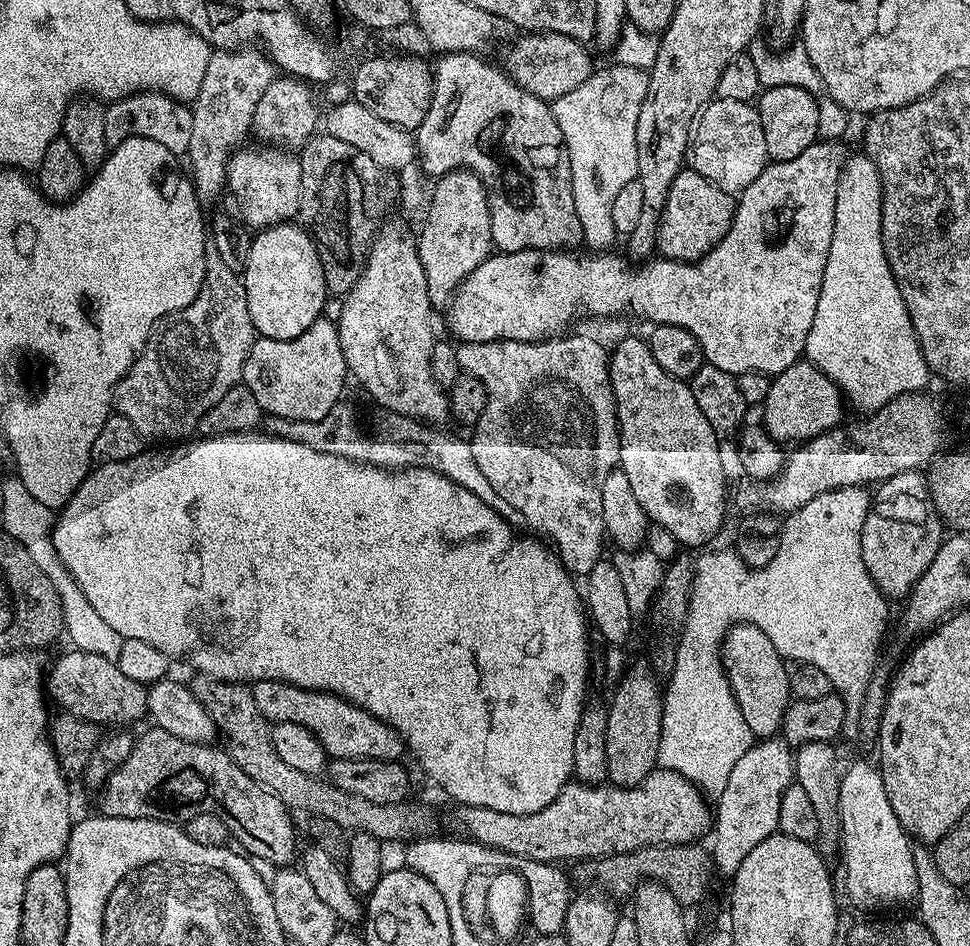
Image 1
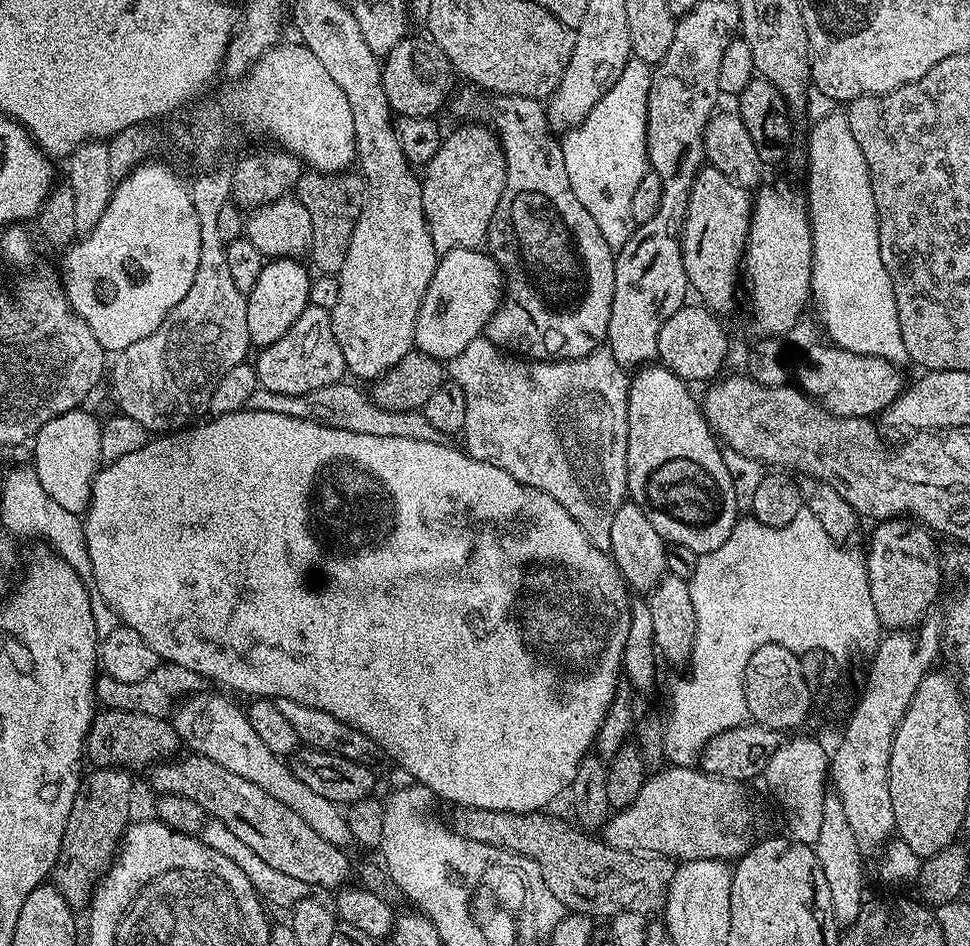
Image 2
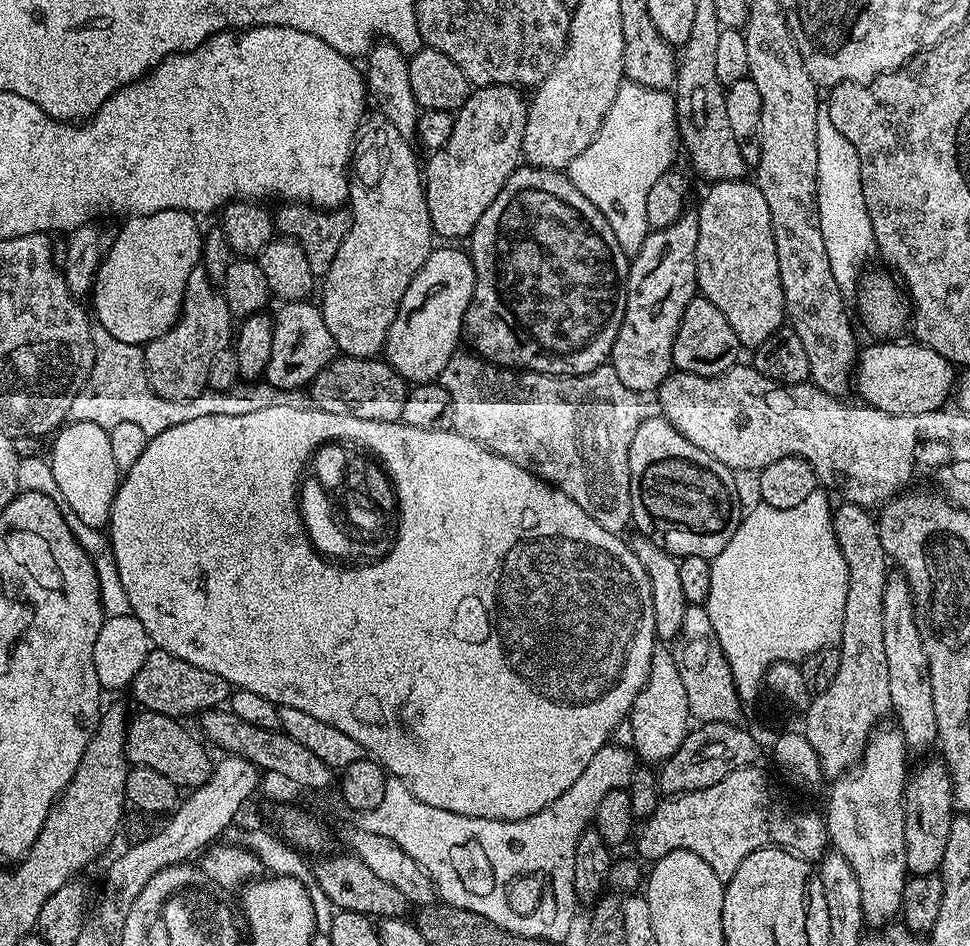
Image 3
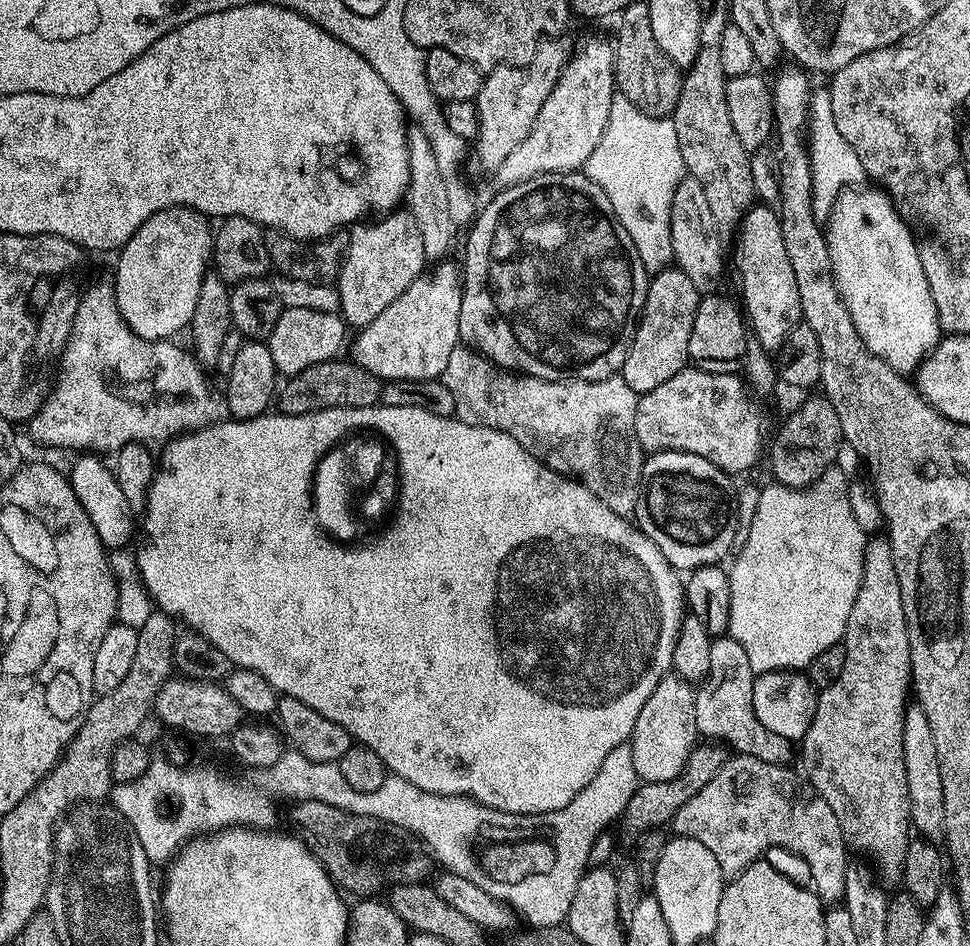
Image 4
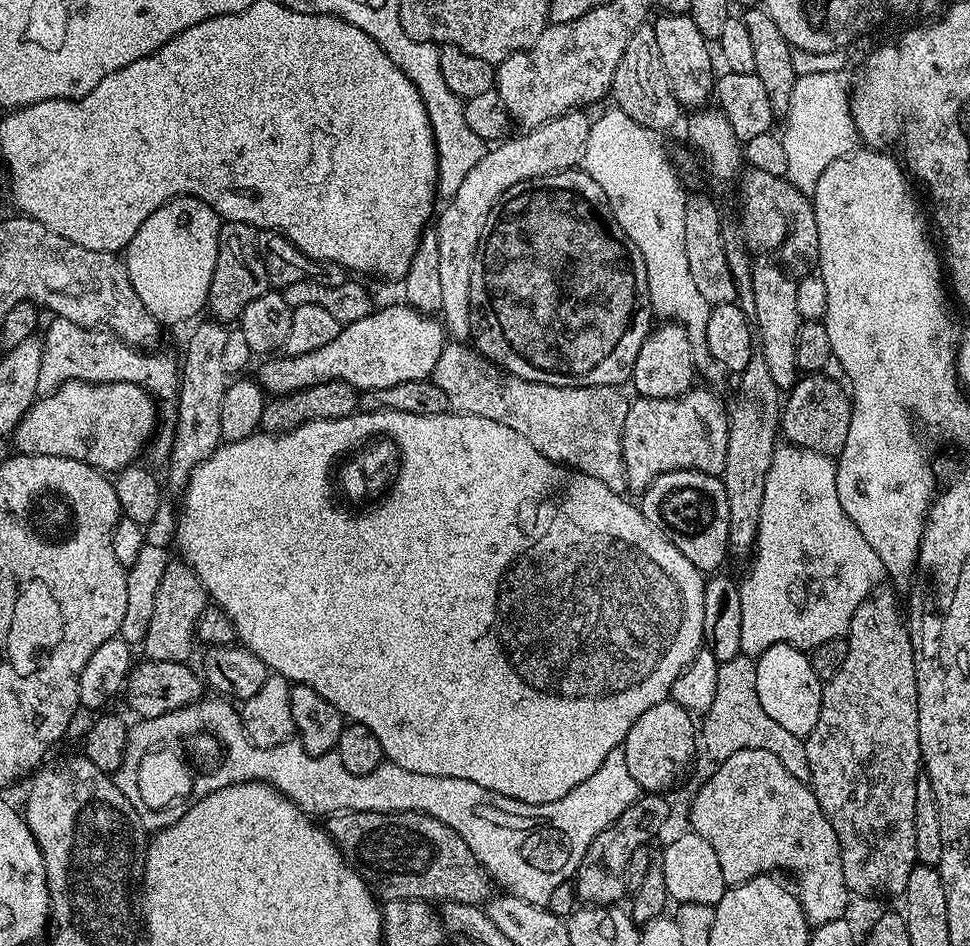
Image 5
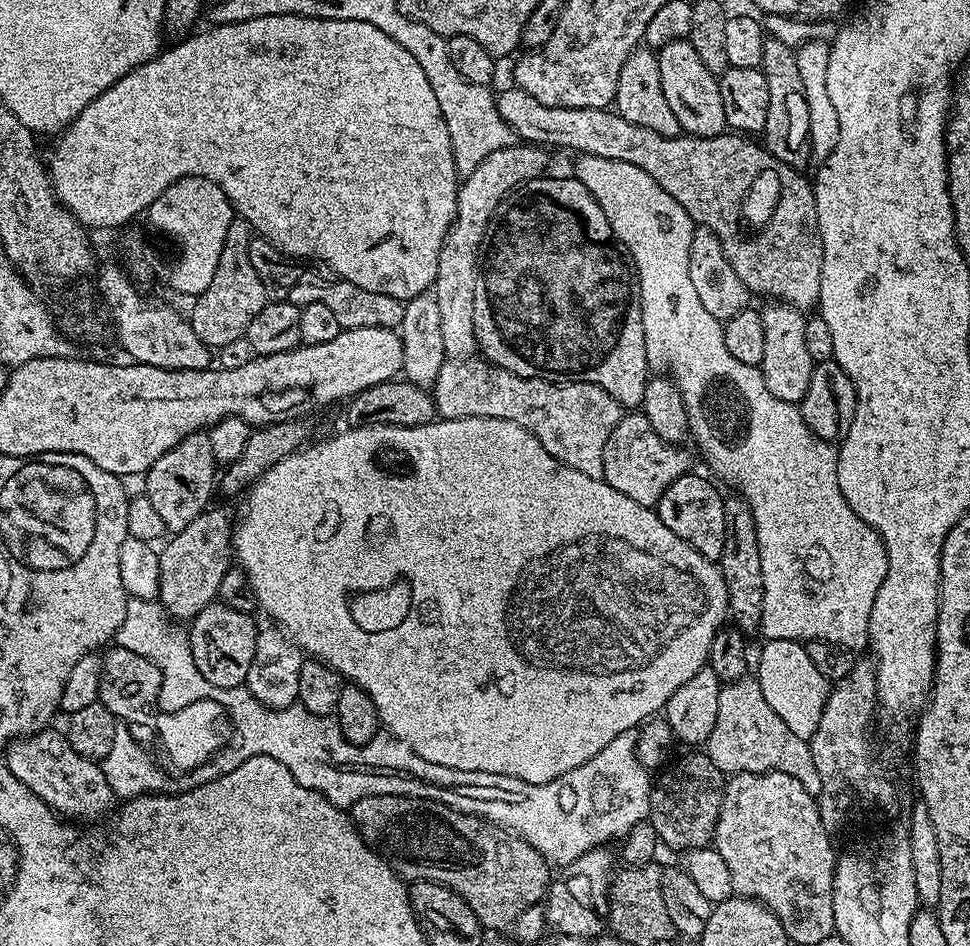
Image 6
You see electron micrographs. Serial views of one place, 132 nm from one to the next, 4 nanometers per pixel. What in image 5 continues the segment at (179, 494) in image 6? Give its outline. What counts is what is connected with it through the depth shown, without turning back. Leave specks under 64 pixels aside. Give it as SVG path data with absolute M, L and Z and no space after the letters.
M215 318L207 319L201 319L201 324L189 334L188 345L184 348L184 360L182 356L182 367L179 369L180 390L174 401L176 424L172 453L166 465L168 484L176 490L185 488L196 465L201 464L222 443L220 407L224 389L230 383L230 373L222 366L222 345L226 342L229 329Z

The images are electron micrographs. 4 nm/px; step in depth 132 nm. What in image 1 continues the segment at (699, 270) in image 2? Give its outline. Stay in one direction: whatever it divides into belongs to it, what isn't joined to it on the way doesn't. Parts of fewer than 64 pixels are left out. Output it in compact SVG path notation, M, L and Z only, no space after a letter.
M687 166L670 182L666 206L660 215L656 231L656 252L665 260L702 259L730 230L730 222L736 213L736 200L707 181L701 174Z

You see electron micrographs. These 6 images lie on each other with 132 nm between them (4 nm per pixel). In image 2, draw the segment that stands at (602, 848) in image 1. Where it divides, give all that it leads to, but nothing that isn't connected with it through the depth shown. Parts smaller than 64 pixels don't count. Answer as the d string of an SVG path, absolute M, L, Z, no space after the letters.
M668 766L644 781L630 806L613 811L602 829L605 844L686 860L735 861L750 847L744 835L752 828L752 804L738 780L721 779L696 766Z

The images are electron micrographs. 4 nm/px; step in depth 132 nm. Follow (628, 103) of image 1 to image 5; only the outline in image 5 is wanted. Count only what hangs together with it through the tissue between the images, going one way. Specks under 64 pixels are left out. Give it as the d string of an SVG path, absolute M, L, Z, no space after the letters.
M609 106L600 117L593 119L588 126L586 146L582 157L582 170L602 186L606 198L610 202L610 210L626 230L630 242L638 246L642 258L646 262L646 282L650 290L650 302L653 313L668 322L681 324L692 340L692 356L696 360L697 369L713 367L714 361L708 347L703 344L706 334L706 322L710 322L713 305L698 294L698 286L694 286L694 277L690 274L690 262L686 262L686 191L680 185L680 176L674 165L668 161L664 148L659 144L657 133L651 128L643 128L630 114L621 108Z

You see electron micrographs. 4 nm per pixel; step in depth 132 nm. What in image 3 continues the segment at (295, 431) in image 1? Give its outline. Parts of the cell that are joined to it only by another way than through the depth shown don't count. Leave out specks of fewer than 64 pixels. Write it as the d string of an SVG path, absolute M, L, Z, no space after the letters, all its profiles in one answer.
M93 323L91 327L93 350L95 351L93 368L89 370L87 380L70 406L68 415L72 420L94 422L107 429L118 426L118 422L138 422L138 426L142 426L142 430L146 430L146 434L151 438L162 434L162 430L170 430L170 426L190 422L190 418L206 418L214 414L226 414L227 416L254 414L254 410L267 410L269 406L290 406L291 404L300 406L305 403L306 396L303 391L279 388L267 382L248 382L243 385L245 388L240 386L231 392L205 390L199 396L189 400L162 400L148 385L148 371L144 369L144 348L139 343L131 344L114 338L114 334L110 334L101 324Z

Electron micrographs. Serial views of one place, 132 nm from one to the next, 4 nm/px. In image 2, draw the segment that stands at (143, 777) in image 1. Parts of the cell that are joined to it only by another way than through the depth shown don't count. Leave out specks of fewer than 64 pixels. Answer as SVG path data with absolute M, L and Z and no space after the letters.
M195 754L185 755L185 760L173 758L165 763L157 764L151 769L152 784L157 793L173 792L186 798L194 798L215 819L221 820L230 828L235 837L246 842L258 854L266 865L284 874L290 874L299 881L317 888L339 890L349 883L353 875L349 853L343 848L335 848L326 838L314 834L290 806L272 798L254 782L246 782L246 778L238 778L238 774L230 774L223 766L210 762L210 758Z

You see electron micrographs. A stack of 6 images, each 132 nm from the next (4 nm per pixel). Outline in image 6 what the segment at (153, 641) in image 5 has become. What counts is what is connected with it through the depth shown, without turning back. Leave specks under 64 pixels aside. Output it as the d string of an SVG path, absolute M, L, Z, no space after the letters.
M206 510L186 526L186 530L175 533L159 549L160 554L160 605L168 611L176 622L191 622L197 614L219 597L222 578L226 578L226 570L234 564L234 520L224 512Z

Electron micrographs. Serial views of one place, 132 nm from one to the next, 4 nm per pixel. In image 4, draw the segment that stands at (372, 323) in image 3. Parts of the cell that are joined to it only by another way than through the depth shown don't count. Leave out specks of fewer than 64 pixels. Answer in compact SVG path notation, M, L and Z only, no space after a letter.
M393 210L376 219L380 220L372 220L369 224L357 222L351 225L347 233L348 246L344 249L344 259L340 261L340 274L334 281L334 287L340 296L339 315L345 325L352 327L353 324L353 329L356 330L374 322L374 318L378 318L378 314L382 314L382 310L386 310L386 306L394 302L394 298L402 298L406 286L417 280L426 268L422 238L418 235L418 225L415 224L411 212Z

